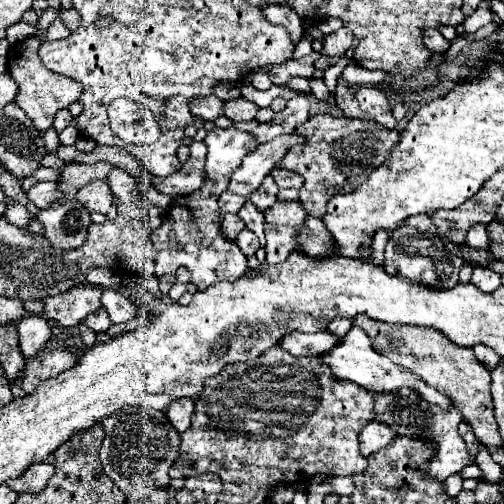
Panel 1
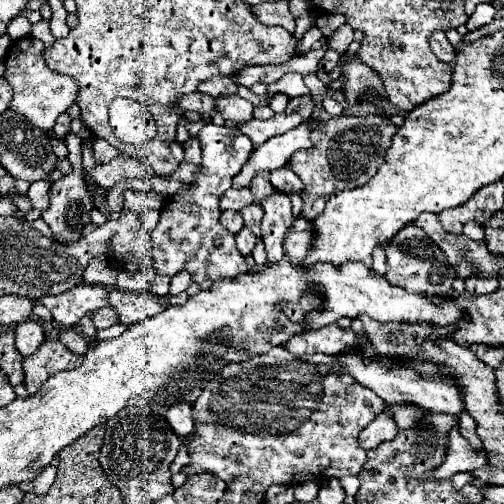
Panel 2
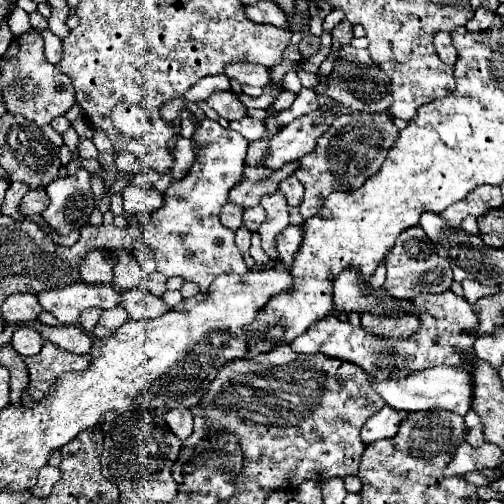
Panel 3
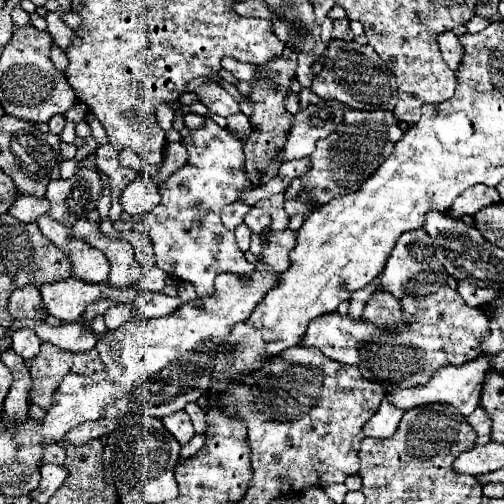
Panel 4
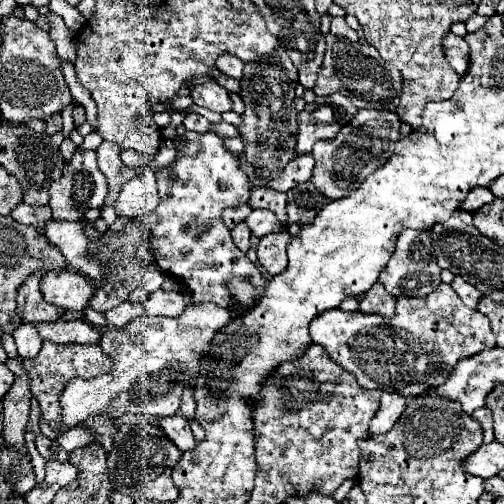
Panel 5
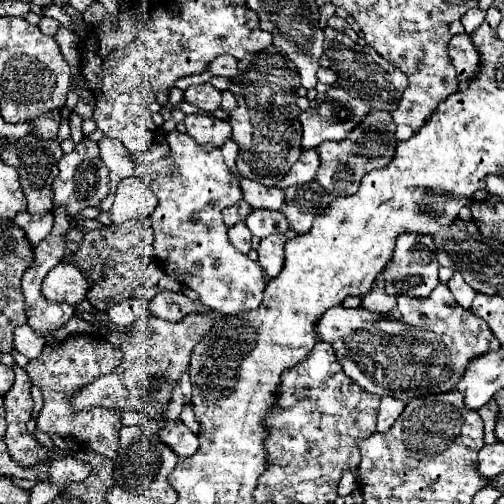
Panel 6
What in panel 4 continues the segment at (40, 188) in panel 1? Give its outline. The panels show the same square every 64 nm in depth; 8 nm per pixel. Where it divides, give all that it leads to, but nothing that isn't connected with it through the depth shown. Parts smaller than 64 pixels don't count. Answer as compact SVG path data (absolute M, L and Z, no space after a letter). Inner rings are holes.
M20 196L16 198L16 202L12 204L12 208L8 210L14 218L22 220L22 222L36 222L38 216L46 214L50 208L46 198L34 198L34 196Z

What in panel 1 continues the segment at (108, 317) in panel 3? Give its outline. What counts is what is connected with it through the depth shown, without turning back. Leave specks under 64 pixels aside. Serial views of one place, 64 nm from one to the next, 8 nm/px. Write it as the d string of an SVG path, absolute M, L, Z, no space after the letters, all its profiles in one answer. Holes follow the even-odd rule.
M100 308L100 310L92 312L90 316L86 316L86 318L84 318L84 324L86 324L92 332L100 334L100 332L106 332L106 330L110 328L110 318L108 318L108 314Z

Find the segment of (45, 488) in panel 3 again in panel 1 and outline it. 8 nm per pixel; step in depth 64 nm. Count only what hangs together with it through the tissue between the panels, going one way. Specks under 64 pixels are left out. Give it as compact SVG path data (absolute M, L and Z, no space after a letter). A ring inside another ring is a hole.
M48 462L32 464L28 466L28 472L24 472L24 476L18 476L16 480L8 480L8 486L16 492L40 492L52 474L54 474L52 464Z

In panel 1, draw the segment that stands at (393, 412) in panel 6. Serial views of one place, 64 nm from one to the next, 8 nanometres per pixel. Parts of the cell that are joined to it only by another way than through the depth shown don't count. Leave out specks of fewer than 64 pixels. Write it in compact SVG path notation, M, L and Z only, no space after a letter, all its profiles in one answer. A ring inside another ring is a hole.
M370 422L368 426L362 428L362 432L360 432L360 436L358 436L362 456L368 458L370 454L382 450L386 444L392 442L392 438L394 438L394 432L392 432L390 428L386 428L384 424L378 424L378 422L376 422L376 424Z

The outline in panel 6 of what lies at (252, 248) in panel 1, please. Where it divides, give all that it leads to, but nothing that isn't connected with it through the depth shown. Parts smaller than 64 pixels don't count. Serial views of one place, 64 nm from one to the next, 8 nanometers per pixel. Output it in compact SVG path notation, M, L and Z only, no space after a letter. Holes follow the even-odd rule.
M244 222L232 226L232 228L228 230L228 238L230 238L230 242L232 242L242 254L248 254L252 234L250 234L250 230L248 230L248 226L246 226Z

